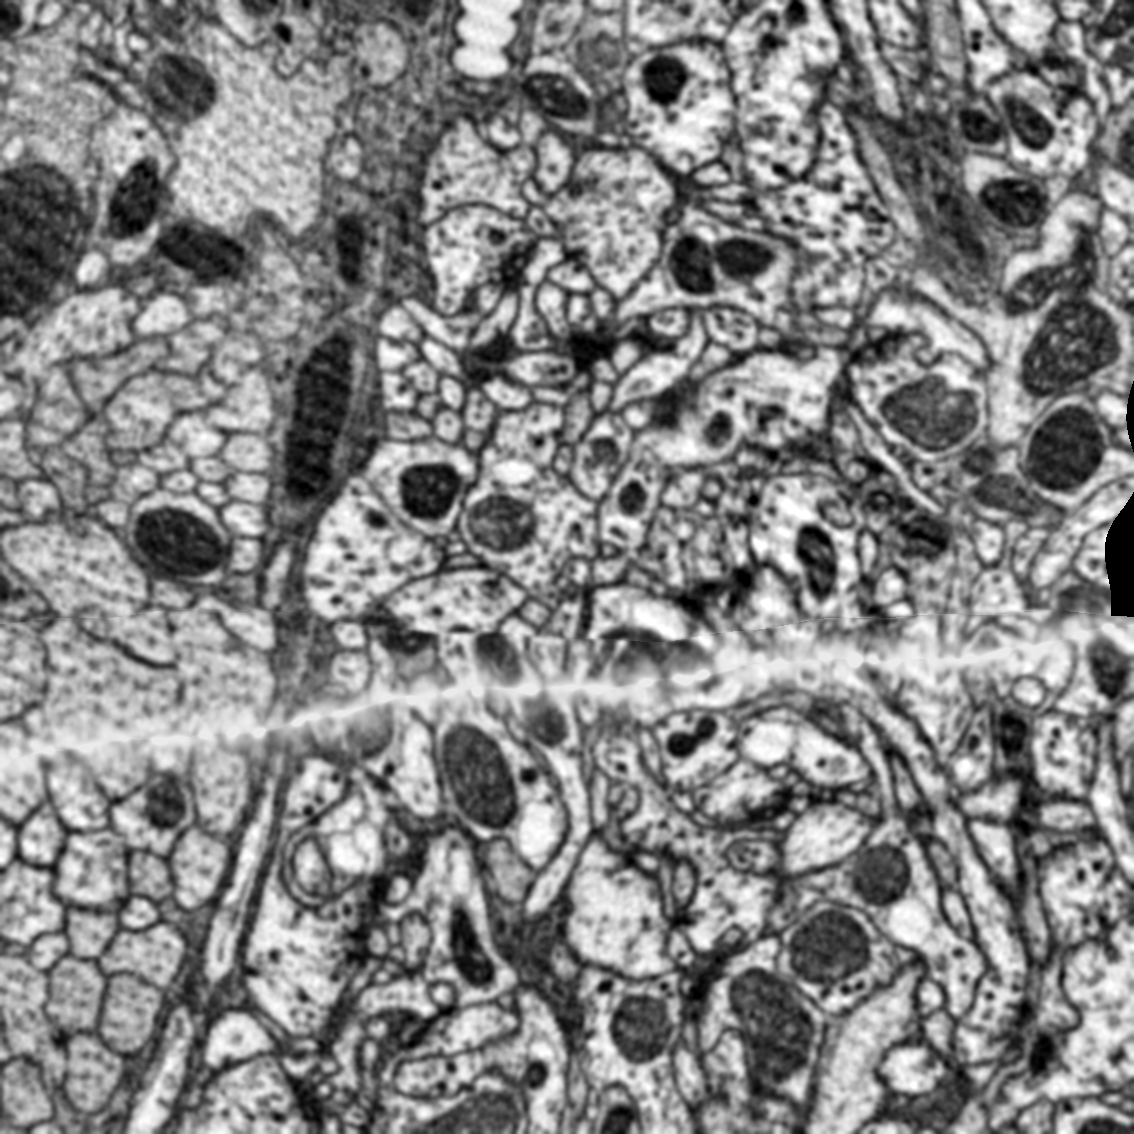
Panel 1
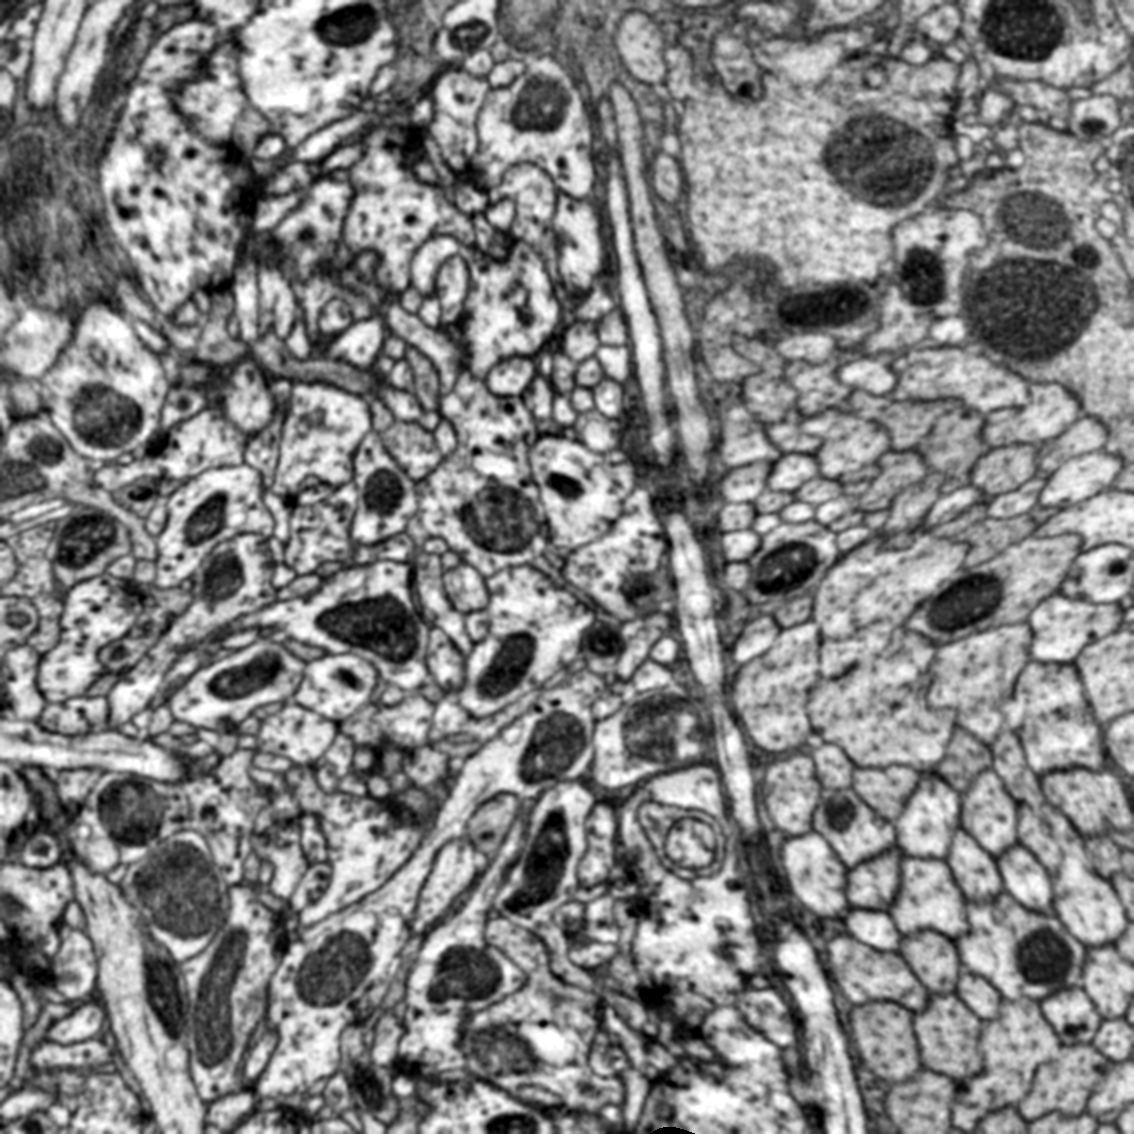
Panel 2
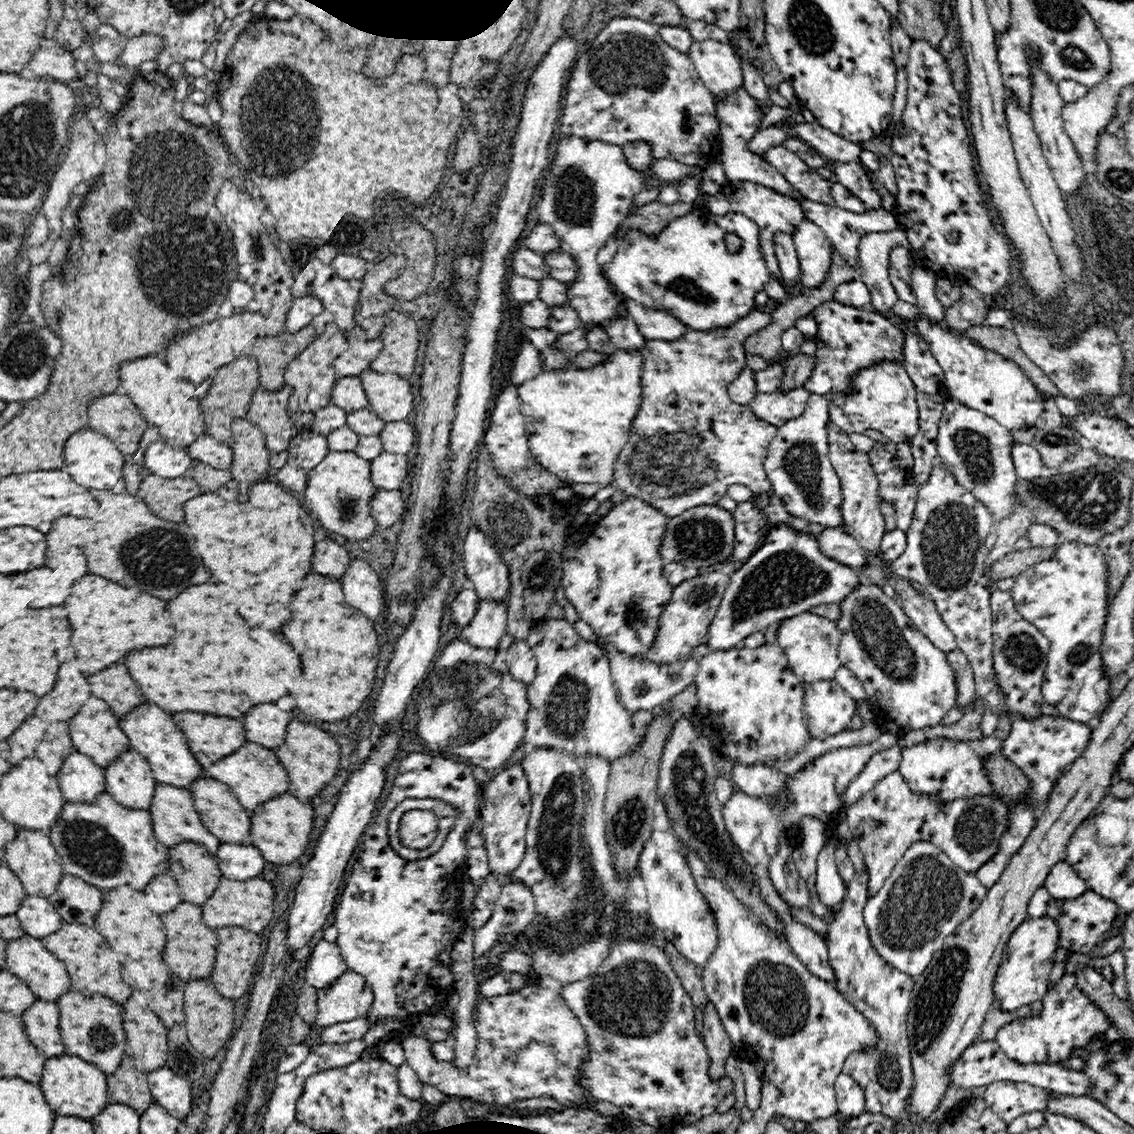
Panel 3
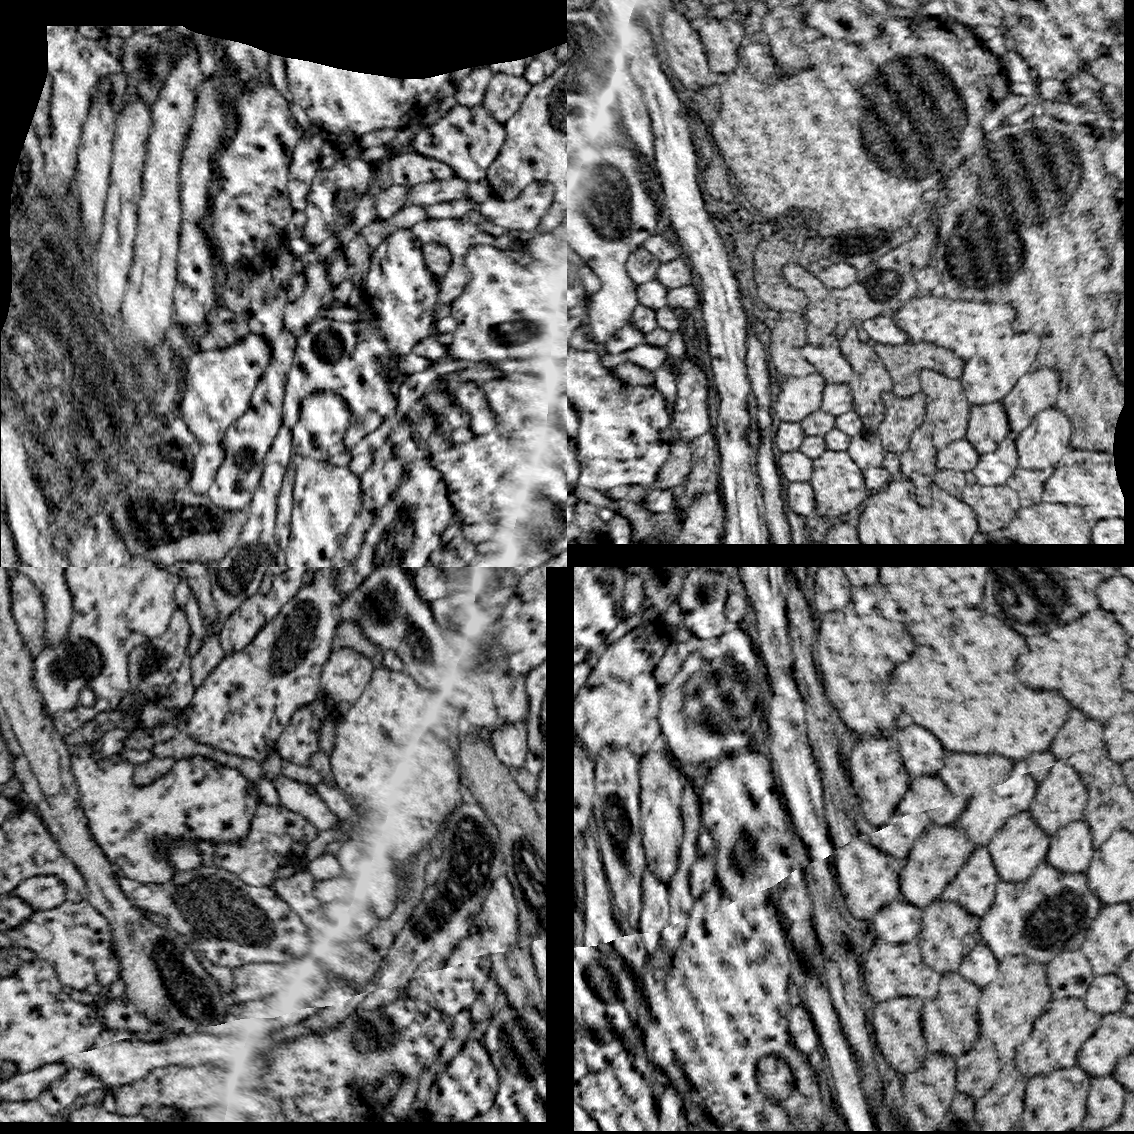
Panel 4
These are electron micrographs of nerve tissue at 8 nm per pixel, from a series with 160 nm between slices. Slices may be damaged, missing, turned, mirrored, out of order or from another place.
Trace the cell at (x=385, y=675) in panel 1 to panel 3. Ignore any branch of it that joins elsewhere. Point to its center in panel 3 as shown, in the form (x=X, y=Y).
(x=487, y=568)

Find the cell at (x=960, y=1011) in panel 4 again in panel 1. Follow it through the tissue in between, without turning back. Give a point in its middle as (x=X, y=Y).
(x=77, y=987)

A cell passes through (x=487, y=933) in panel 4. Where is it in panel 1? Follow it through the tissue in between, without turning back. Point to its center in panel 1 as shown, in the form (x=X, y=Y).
(x=451, y=616)

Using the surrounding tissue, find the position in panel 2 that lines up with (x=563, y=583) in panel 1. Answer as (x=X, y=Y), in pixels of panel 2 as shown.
(x=439, y=561)

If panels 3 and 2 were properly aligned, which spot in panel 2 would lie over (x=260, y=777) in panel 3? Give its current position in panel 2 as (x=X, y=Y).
(x=847, y=822)

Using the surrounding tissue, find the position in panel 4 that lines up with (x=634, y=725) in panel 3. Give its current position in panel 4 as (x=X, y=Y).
(x=510, y=769)

